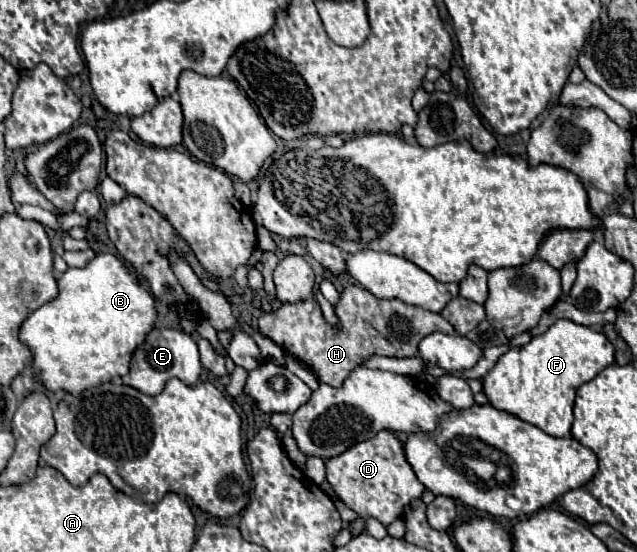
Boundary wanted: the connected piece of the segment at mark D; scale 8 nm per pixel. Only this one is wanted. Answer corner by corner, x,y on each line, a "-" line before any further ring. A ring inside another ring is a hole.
379,431
373,439
361,441
349,447
345,453
327,459
327,481
339,495
339,499
357,511
359,519
351,523
353,535
359,535
365,529
365,519
375,517
383,525
391,525
401,513
403,507
427,491
423,483
419,483
413,467
407,463
403,455
403,443
391,431

